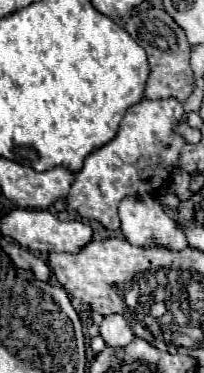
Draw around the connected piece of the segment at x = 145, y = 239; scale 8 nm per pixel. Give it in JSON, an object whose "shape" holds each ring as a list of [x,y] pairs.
{"shape":[[[155,194],[125,196],[119,204],[119,218],[121,218],[121,232],[123,232],[125,240],[129,240],[133,246],[161,244],[163,248],[169,248],[169,250],[183,250],[187,246],[187,238],[181,232],[179,224],[163,210],[163,206]]]}

